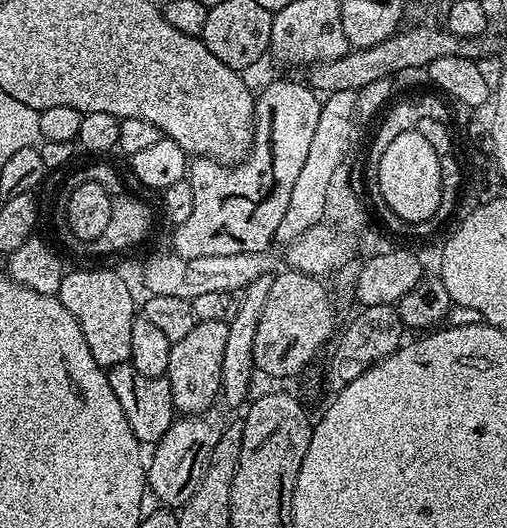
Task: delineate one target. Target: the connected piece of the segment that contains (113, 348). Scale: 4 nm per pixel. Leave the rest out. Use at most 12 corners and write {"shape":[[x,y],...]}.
{"shape":[[114,269],[63,274],[58,300],[104,369],[129,360],[136,306]]}

